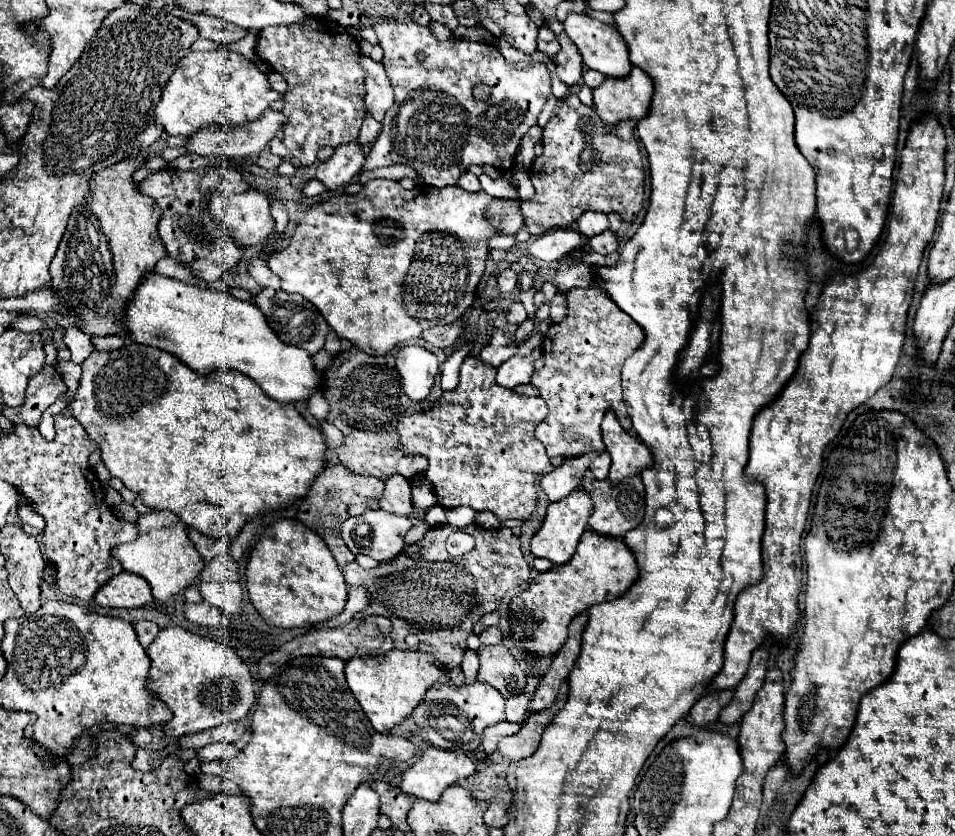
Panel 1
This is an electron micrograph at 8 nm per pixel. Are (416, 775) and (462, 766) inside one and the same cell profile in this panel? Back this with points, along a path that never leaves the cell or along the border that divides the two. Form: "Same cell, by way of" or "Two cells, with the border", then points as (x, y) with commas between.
Same cell, by way of (449, 770)

